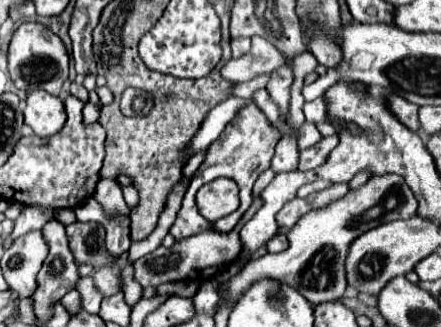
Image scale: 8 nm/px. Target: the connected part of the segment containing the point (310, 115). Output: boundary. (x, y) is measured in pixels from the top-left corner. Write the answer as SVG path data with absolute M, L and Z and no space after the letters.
M318 97L316 101L304 103L302 111L304 111L306 121L310 121L310 123L318 123L318 121L324 121L324 119L326 119L326 115L324 115L324 101L322 101L322 97Z

